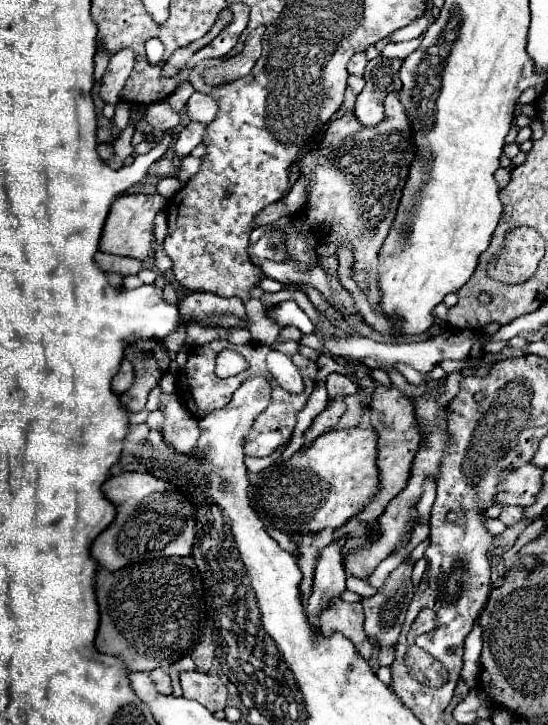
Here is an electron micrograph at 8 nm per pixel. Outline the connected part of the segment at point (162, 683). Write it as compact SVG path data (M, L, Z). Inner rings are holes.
M158 668L158 670L152 670L150 672L150 680L154 682L156 690L160 694L172 694L172 686L170 686L170 676L164 668Z

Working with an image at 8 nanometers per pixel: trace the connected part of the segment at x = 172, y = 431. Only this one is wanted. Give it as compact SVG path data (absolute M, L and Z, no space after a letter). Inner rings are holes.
M160 394L160 408L164 414L164 438L180 454L190 454L194 442L198 440L198 420L182 406L176 394Z

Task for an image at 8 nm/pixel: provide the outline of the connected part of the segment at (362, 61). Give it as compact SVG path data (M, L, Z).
M362 52L362 54L354 54L354 58L350 58L350 62L348 62L348 72L350 74L356 74L356 76L364 76L364 68L366 68L366 54Z

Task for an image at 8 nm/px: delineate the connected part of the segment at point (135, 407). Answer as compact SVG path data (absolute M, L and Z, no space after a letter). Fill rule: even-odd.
M136 340L134 344L126 346L124 358L128 358L134 366L134 384L122 394L122 402L132 412L140 412L150 390L168 370L168 350L160 340Z

